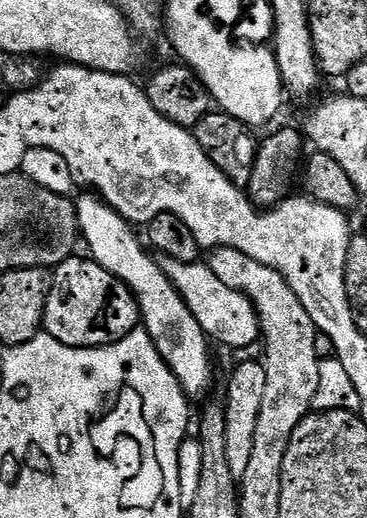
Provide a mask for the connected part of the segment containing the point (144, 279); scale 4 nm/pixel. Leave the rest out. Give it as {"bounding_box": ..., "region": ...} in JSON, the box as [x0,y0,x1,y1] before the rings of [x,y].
{"bounding_box":[76,195,214,397],"region":[[[82,195],[86,196],[77,197],[76,200],[78,230],[84,244],[86,240],[87,246],[90,247],[89,255],[100,266],[104,266],[104,270],[108,270],[117,280],[130,287],[138,303],[141,327],[145,328],[152,338],[156,350],[186,391],[187,397],[204,395],[210,388],[210,379],[213,378],[214,372],[210,369],[212,344],[204,334],[200,322],[196,322],[192,310],[188,310],[184,298],[166,277],[161,263],[151,255],[140,236],[138,241],[138,236],[134,233],[137,231],[130,221],[125,220],[116,210],[112,210],[97,195]]]}

